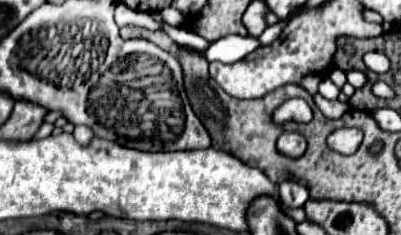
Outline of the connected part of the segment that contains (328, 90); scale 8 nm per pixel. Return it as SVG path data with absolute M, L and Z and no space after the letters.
M324 78L324 80L320 82L320 94L322 94L324 98L328 98L328 100L336 100L338 94L340 94L340 88L338 88L330 78Z

